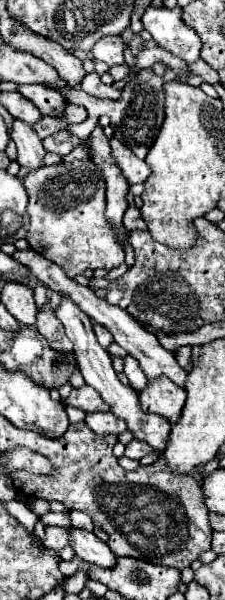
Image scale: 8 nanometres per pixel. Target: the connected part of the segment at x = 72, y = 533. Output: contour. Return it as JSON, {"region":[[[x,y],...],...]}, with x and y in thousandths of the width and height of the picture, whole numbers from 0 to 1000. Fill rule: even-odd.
{"region":[[[298,878],[316,912],[333,925],[387,938],[422,938],[440,945],[502,945],[511,942],[511,925],[476,912],[476,905],[440,902],[413,888],[342,878]]]}

